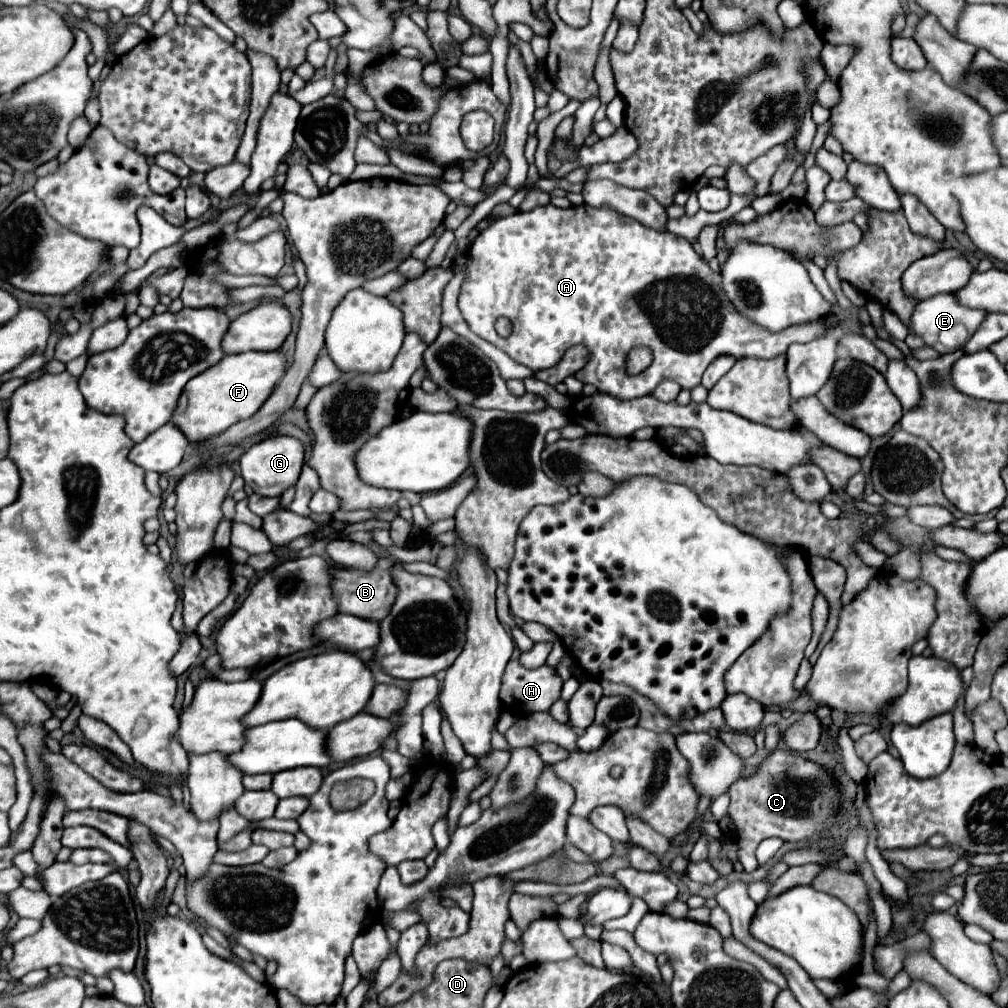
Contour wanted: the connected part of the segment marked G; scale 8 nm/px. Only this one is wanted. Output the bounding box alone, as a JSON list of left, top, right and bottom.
[240,436,304,496]

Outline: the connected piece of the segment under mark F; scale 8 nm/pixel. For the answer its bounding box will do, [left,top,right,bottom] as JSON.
[170,350,286,442]

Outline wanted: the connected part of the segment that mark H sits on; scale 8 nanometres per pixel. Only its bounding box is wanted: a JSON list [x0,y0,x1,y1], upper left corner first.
[500,660,562,714]

